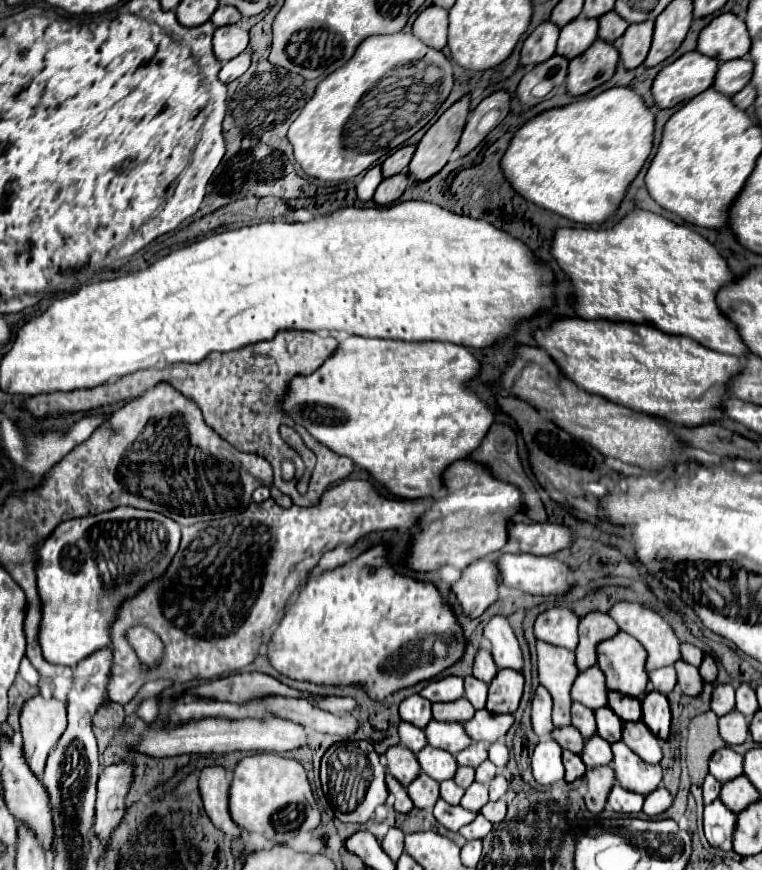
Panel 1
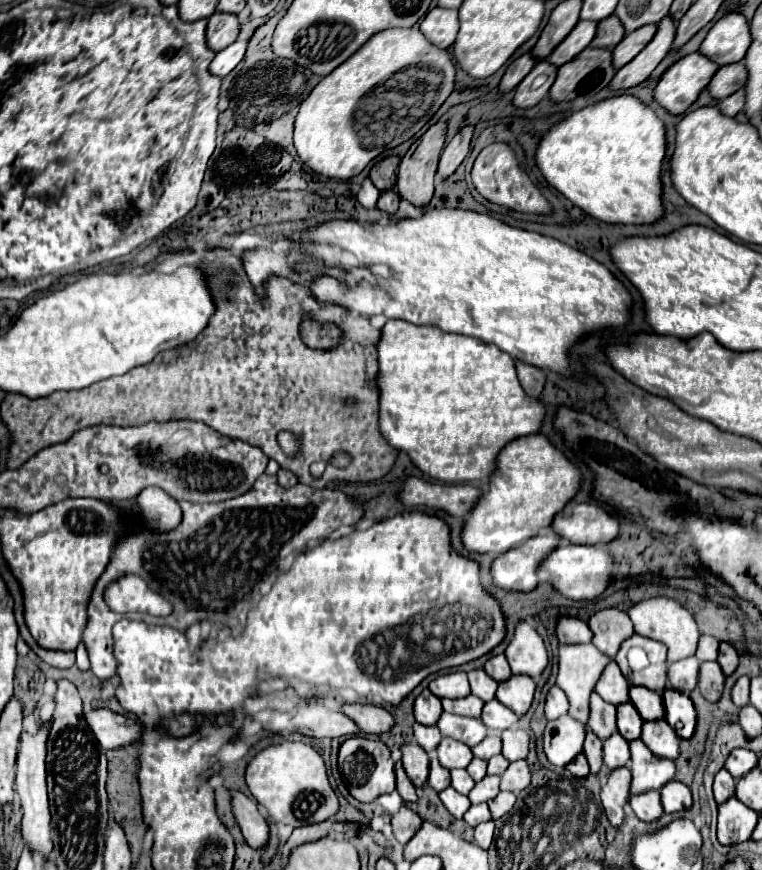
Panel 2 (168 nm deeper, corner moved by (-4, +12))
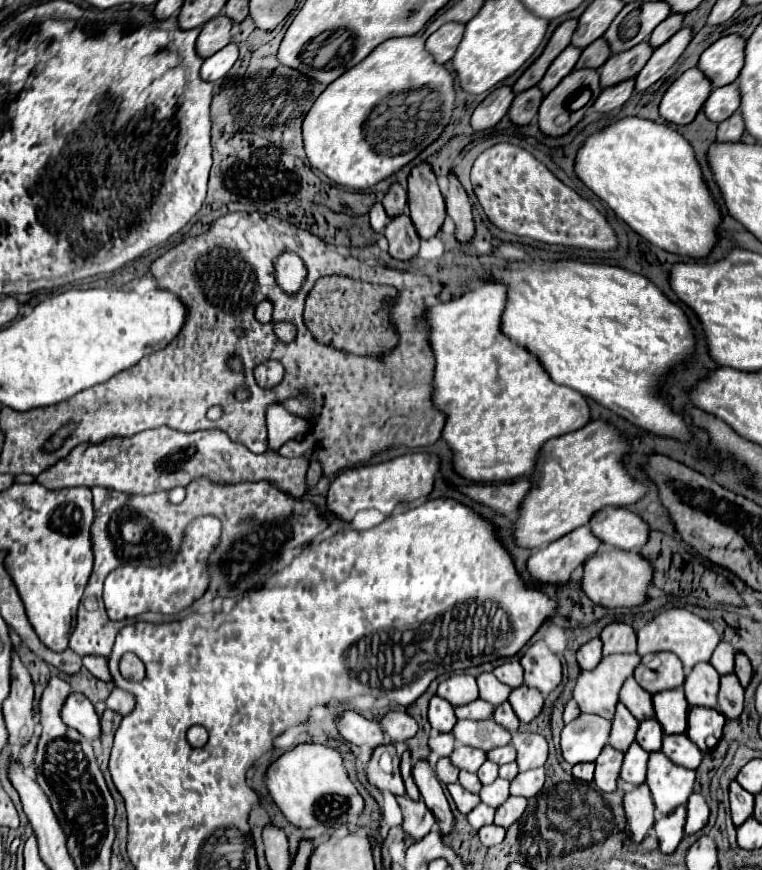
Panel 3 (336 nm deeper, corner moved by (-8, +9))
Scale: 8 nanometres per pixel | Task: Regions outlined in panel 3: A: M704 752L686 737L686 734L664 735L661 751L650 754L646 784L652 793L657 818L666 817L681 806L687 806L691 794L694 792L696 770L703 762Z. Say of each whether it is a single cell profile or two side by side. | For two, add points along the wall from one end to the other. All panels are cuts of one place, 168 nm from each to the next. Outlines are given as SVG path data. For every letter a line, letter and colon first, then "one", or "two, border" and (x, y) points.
A: two, border (660, 751), (682, 766), (695, 770)

